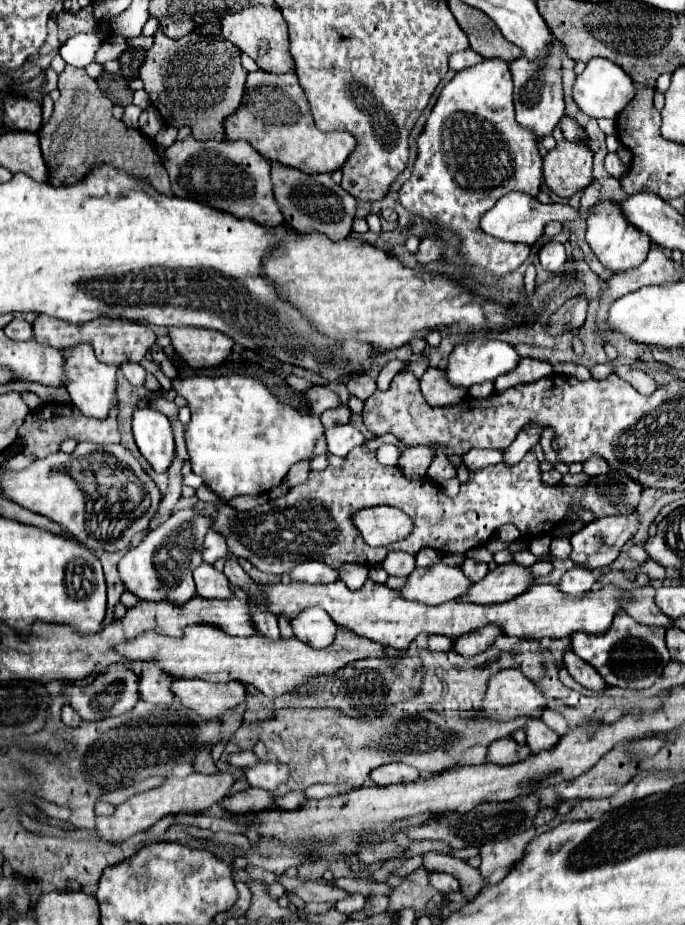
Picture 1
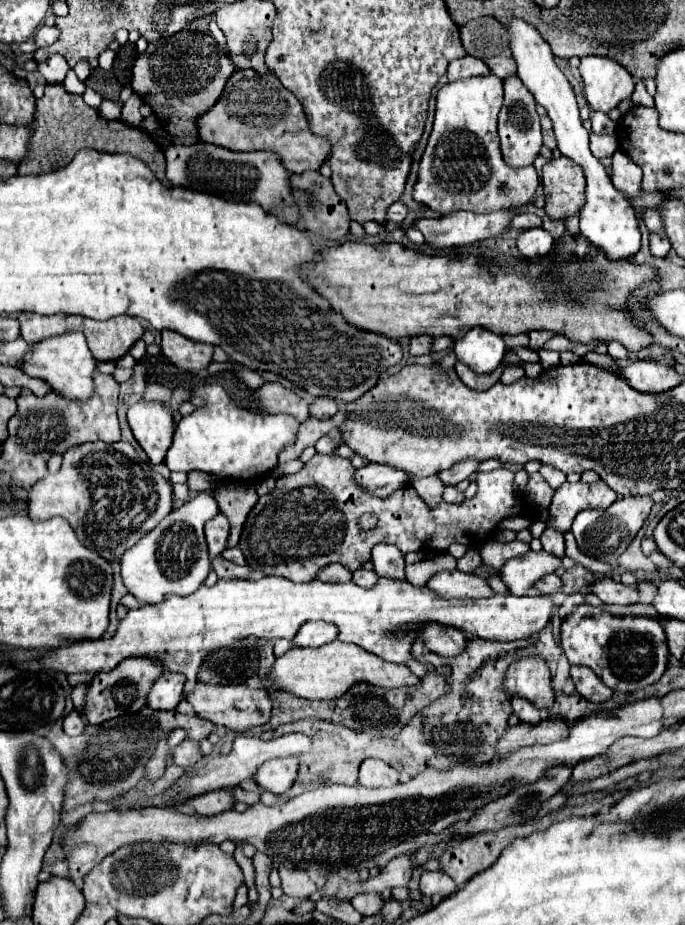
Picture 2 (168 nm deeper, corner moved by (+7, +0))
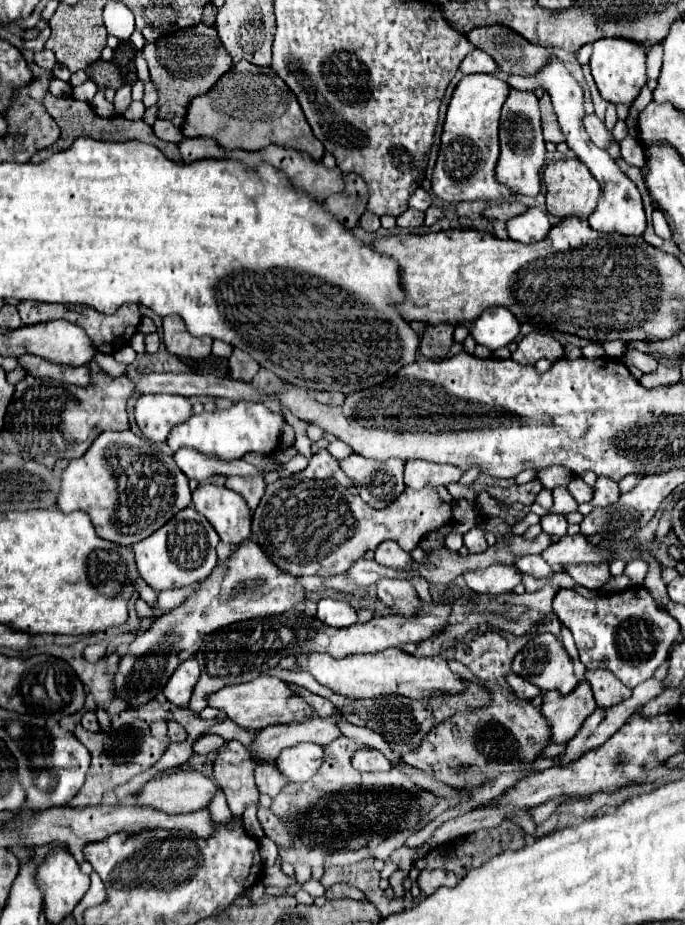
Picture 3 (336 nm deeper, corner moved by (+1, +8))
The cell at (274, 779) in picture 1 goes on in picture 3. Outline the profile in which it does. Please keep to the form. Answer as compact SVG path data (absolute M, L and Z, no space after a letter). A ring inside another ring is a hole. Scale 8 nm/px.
M298 744L282 750L276 766L290 782L306 782L318 772L322 762L324 762L324 746Z

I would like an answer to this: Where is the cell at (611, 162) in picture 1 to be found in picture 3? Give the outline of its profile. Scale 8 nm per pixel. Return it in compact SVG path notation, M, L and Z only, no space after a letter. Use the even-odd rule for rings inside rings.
M584 114L582 118L582 124L588 132L588 138L598 146L598 148L606 148L608 146L608 138L610 138L610 132L608 128L604 126L604 122L596 116L596 114Z

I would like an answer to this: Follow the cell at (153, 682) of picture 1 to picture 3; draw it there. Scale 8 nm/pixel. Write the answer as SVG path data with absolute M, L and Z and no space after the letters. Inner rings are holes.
M190 658L186 662L182 662L176 672L170 676L166 688L164 688L164 696L180 706L180 708L186 708L188 702L190 702L190 696L192 696L192 690L196 686L200 678L200 666L198 666L198 660L196 658Z

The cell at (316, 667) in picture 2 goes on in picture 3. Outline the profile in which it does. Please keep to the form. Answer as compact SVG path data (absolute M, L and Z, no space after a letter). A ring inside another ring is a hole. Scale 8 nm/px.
M386 648L374 654L350 654L344 658L332 658L328 654L308 656L310 674L330 690L350 698L380 698L380 696L406 696L414 700L432 698L438 694L458 694L466 690L466 680L448 668L442 656L416 658L398 648Z

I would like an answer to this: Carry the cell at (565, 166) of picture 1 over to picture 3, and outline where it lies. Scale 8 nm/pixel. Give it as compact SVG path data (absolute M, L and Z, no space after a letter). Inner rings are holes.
M570 158L570 160L558 160L558 162L550 162L544 170L544 180L546 180L546 208L552 216L558 218L582 218L586 220L598 204L598 196L600 196L600 186L596 182L596 178L590 174L590 170L578 160L578 158Z

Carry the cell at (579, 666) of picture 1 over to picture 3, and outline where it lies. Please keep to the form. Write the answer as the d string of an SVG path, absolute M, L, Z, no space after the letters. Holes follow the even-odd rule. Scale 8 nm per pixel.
M604 668L588 670L586 680L592 684L598 708L610 708L610 706L630 698L630 694L632 694L630 688L626 688L614 674L610 674L610 670L604 670Z

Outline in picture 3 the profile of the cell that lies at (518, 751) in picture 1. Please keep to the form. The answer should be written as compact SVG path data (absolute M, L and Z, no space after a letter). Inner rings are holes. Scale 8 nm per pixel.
M580 682L570 694L546 692L542 714L552 724L552 742L568 742L582 728L582 722L596 710L590 684Z

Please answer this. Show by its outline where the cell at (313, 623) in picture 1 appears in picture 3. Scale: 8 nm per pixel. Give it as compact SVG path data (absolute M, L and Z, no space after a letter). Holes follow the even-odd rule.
M324 598L318 602L318 620L322 620L328 626L344 628L358 622L358 612L348 602Z

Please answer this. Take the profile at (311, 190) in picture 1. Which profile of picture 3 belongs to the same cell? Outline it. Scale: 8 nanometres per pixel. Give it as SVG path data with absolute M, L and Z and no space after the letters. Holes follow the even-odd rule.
M344 174L346 188L342 194L332 194L324 200L324 208L332 212L346 228L354 228L360 220L360 216L366 212L368 202L368 190L366 182L358 174Z

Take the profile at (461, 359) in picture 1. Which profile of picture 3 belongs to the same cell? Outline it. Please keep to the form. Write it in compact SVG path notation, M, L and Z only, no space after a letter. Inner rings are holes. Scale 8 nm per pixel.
M506 308L484 310L482 316L474 322L472 336L478 344L488 346L490 350L498 350L508 346L520 334L520 322Z

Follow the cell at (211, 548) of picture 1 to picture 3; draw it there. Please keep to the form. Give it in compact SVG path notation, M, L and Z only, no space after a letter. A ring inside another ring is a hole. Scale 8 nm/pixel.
M202 484L192 492L192 504L214 526L222 542L238 544L250 536L252 512L238 492L226 486Z

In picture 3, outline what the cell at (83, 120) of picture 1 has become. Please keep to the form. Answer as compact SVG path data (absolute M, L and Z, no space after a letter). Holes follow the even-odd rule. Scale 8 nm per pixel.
M46 94L44 106L46 106L48 114L58 122L62 134L60 134L60 138L58 138L52 146L36 152L36 154L30 158L34 164L50 158L50 156L56 154L56 152L62 152L62 150L70 148L70 144L72 144L76 138L80 138L80 136L94 138L94 140L108 140L108 142L140 140L140 142L146 142L146 144L152 144L152 146L156 146L156 148L160 148L160 150L162 150L170 160L174 160L174 162L180 162L180 160L182 160L182 156L178 154L178 144L160 140L144 120L132 122L132 120L126 120L126 118L122 118L122 116L116 116L116 118L100 118L100 116L92 110L92 106L90 106L88 102L80 102L80 100L74 100L74 98L56 98L56 96L52 96L52 94Z

